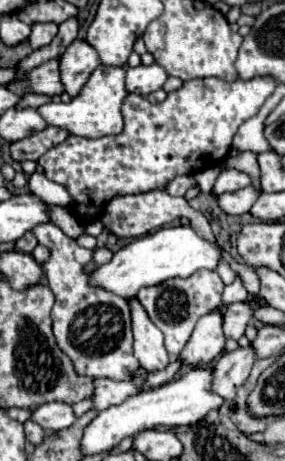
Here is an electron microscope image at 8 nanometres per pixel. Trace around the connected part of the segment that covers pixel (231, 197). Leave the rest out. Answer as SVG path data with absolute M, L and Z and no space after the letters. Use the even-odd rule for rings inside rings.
M252 185L238 189L238 191L232 191L232 193L228 191L218 197L218 207L228 215L242 215L242 213L250 211L250 207L258 199L258 195L260 193L256 193Z

